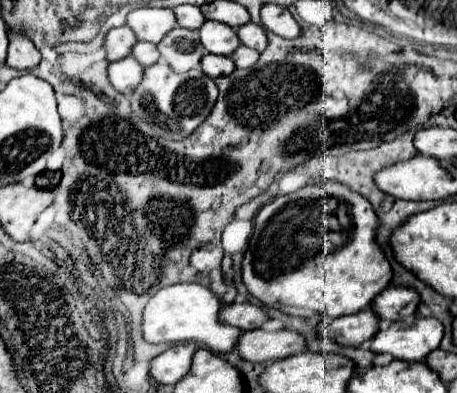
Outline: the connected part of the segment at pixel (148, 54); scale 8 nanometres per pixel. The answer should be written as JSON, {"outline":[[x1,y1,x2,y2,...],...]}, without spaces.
{"outline":[[138,41,138,43,132,47,130,55,132,55,142,67,154,65,154,63,158,61,158,57,160,57,156,45,154,45,154,43,148,43,148,41]]}

